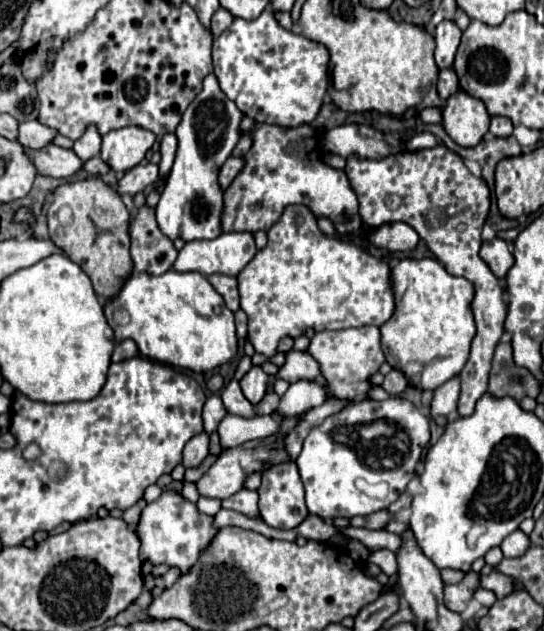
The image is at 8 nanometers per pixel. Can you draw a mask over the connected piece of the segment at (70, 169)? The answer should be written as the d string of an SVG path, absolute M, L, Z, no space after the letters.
M49 146L49 150L41 150L41 154L33 154L33 150L25 148L27 154L33 158L39 174L53 176L53 178L71 178L83 168L83 160L77 158L73 150L61 146Z

